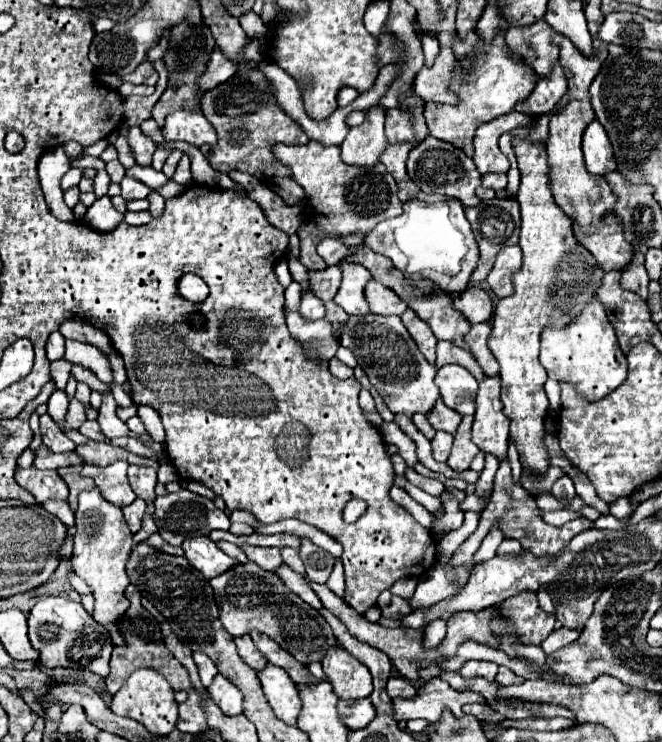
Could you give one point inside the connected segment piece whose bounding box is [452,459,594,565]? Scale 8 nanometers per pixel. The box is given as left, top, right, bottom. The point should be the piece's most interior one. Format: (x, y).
(511, 506)

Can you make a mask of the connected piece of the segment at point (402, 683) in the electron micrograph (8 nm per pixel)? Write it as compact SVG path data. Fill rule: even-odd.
M390 677L388 679L388 683L386 683L386 693L394 699L394 697L404 697L404 699L408 699L408 697L414 697L416 695L416 687L410 683L410 681L406 681L404 677Z

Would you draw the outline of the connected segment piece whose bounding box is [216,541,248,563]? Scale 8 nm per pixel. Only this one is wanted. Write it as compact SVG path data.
M218 541L216 545L218 545L222 551L226 551L230 557L238 559L240 563L246 563L246 561L248 561L248 559L246 559L246 555L242 553L242 549L240 549L238 545L232 545L232 543L228 543L228 541Z

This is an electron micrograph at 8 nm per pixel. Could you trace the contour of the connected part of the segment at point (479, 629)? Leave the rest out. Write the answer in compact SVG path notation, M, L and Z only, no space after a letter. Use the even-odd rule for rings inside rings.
M482 609L480 613L462 611L460 615L454 615L448 621L448 633L446 633L444 641L438 645L438 653L444 657L454 655L458 645L462 645L468 639L480 641L490 647L498 647L498 637L494 637L488 629L494 619L492 613L494 613L492 609Z

